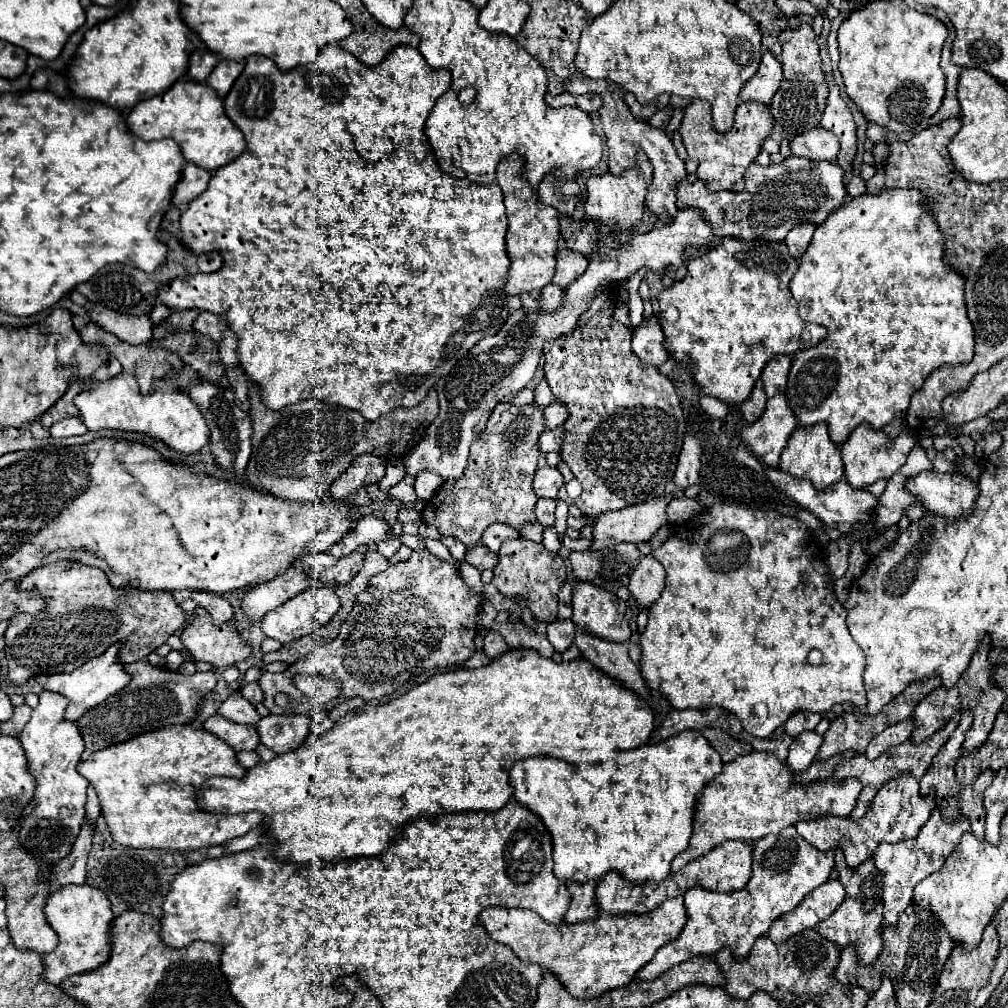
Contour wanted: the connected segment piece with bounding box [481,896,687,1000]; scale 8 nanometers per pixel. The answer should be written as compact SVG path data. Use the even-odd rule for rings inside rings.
M675 896L645 914L625 912L615 916L599 912L597 918L579 924L551 924L541 920L533 910L505 906L487 908L481 912L481 922L493 940L511 946L523 962L537 962L543 966L543 972L555 972L575 998L585 1000L629 984L653 958L657 948L669 944L681 934L687 914L683 896Z

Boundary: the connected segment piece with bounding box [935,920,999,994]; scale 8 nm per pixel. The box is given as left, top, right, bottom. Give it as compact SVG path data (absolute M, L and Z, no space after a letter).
M991 920L991 924L985 928L981 936L979 946L975 946L969 952L965 952L961 946L953 948L939 976L935 994L943 994L945 990L953 990L953 988L979 990L981 986L985 986L993 970L997 950L999 950L997 924L995 920Z

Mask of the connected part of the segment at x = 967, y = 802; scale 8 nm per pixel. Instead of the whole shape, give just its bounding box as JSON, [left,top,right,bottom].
[919,710,993,838]

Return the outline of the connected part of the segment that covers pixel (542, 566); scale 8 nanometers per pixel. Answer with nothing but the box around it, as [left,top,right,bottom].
[493,538,567,620]

